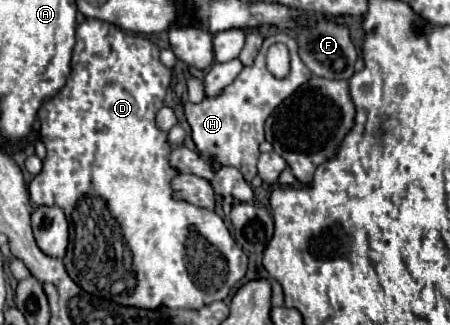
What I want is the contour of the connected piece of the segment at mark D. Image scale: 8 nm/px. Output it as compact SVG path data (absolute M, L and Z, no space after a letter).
M88 18L76 26L76 46L72 52L72 70L66 80L66 86L62 90L58 90L50 100L46 100L38 110L38 120L42 122L42 128L40 128L42 142L48 152L46 152L46 158L42 160L42 172L38 176L34 176L34 180L30 182L28 188L30 188L30 198L36 206L48 206L48 196L52 196L54 206L60 206L64 210L64 214L70 222L70 250L64 256L64 266L66 266L70 278L78 286L82 286L84 290L88 290L90 294L96 294L96 296L100 296L100 292L106 292L114 302L124 302L126 306L156 308L156 306L164 304L164 306L200 308L200 306L206 306L208 302L224 300L230 294L234 284L244 278L248 258L236 246L224 220L216 212L212 212L208 208L200 208L188 200L176 198L176 194L174 194L174 188L170 182L180 172L174 166L170 166L170 154L176 147L167 142L169 141L168 132L163 132L156 126L156 112L164 104L164 96L170 86L172 72L170 72L170 68L166 68L160 62L158 56L160 56L158 44L154 44L152 40L142 38L142 36L130 36L130 32L124 32L110 22Z

